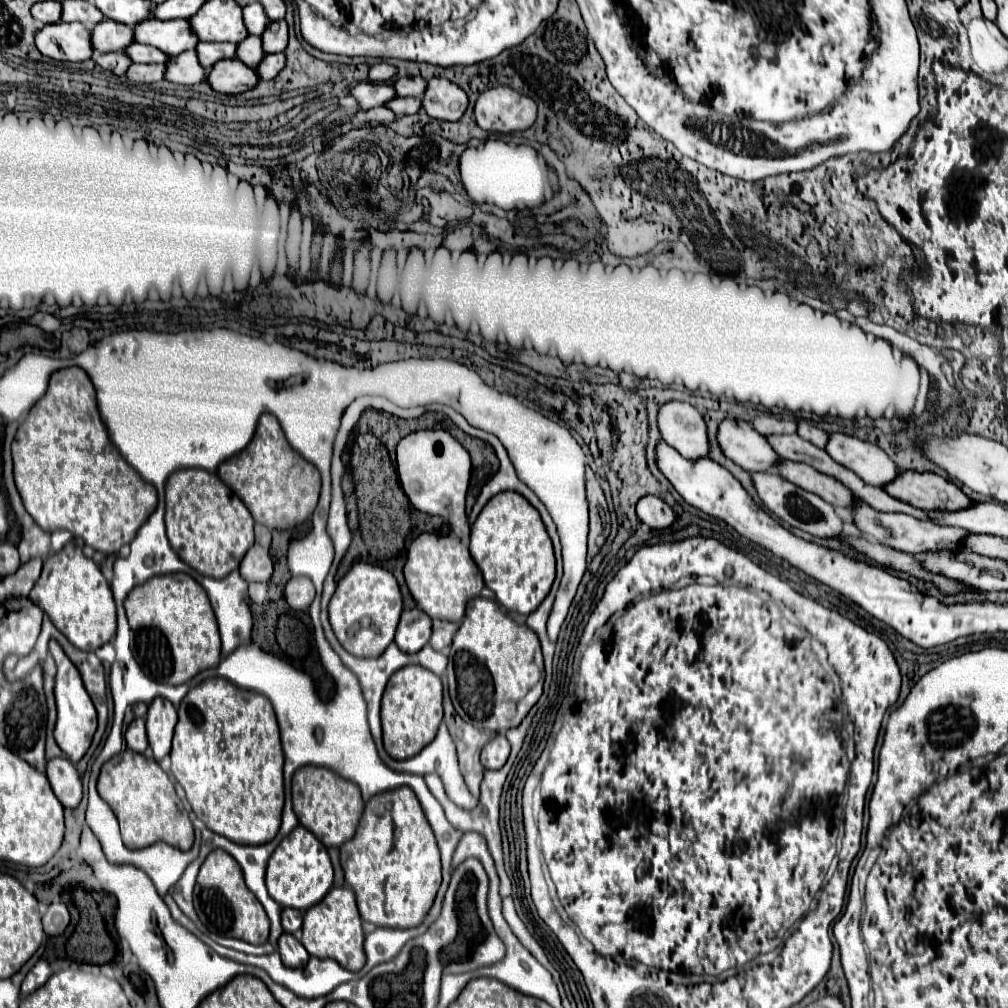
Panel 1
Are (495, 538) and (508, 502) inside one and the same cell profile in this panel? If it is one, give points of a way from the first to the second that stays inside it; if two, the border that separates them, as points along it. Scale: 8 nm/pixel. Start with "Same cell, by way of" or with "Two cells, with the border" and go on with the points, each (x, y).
Same cell, by way of (499, 517)

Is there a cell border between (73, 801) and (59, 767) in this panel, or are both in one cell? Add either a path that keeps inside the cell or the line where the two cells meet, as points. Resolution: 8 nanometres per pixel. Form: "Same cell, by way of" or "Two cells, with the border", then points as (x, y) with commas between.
Same cell, by way of (70, 774)

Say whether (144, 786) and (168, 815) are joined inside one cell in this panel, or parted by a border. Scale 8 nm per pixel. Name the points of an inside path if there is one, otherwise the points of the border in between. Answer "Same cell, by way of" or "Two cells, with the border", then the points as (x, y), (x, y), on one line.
Same cell, by way of (158, 815)

